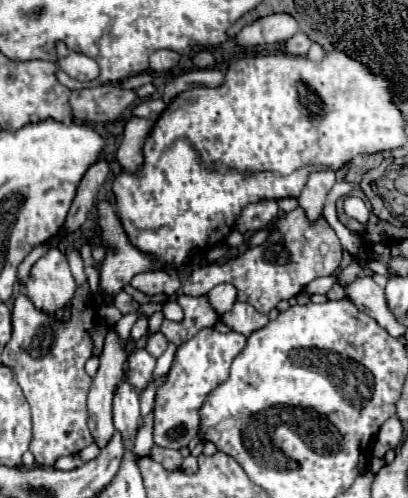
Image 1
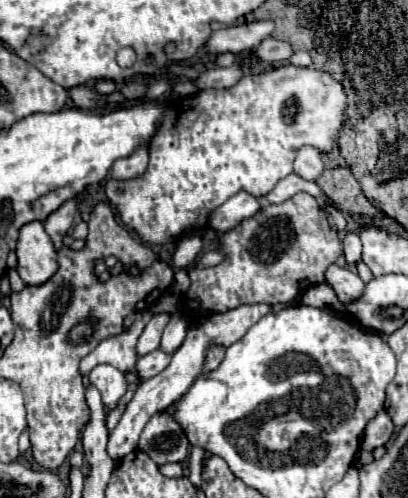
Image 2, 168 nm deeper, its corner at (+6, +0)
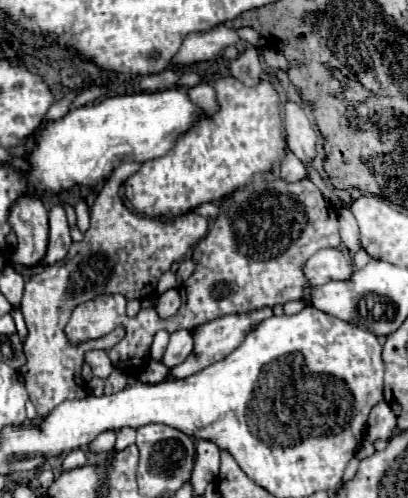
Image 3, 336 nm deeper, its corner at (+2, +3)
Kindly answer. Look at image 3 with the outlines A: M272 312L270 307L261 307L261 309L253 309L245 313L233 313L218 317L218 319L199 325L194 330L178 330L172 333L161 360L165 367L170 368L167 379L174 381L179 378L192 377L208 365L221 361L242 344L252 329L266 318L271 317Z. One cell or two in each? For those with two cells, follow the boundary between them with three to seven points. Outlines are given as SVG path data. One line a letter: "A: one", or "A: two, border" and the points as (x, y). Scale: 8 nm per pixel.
A: two, border (191, 330), (192, 351), (180, 363), (170, 369)

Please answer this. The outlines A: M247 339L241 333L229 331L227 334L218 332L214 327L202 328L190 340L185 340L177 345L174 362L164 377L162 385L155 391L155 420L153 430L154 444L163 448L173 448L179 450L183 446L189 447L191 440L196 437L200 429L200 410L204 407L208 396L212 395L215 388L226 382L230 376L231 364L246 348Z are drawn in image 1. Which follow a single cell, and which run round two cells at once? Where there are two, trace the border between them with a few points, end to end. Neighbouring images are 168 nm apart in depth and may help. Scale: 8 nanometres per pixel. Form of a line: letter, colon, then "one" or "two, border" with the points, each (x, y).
A: one

